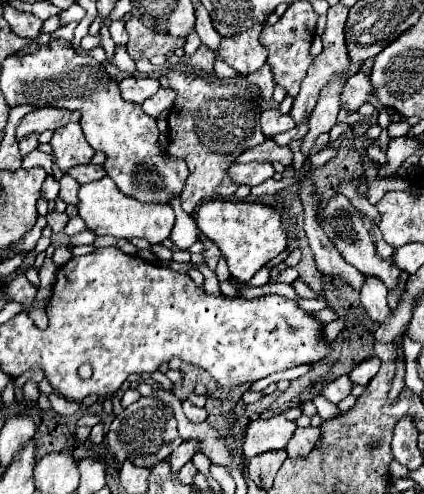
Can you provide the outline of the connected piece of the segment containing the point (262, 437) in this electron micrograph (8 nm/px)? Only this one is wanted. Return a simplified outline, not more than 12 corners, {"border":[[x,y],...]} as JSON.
{"border":[[284,416],[244,428],[244,456],[280,450],[296,424]]}

